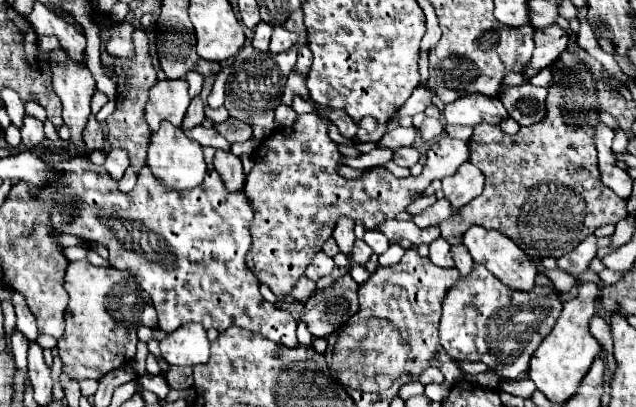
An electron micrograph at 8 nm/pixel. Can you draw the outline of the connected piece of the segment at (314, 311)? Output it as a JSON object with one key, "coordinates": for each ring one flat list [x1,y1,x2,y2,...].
{"coordinates":[[347,273,335,285,307,299,301,321,307,323,313,337,327,337,357,313,357,289,359,283]]}

